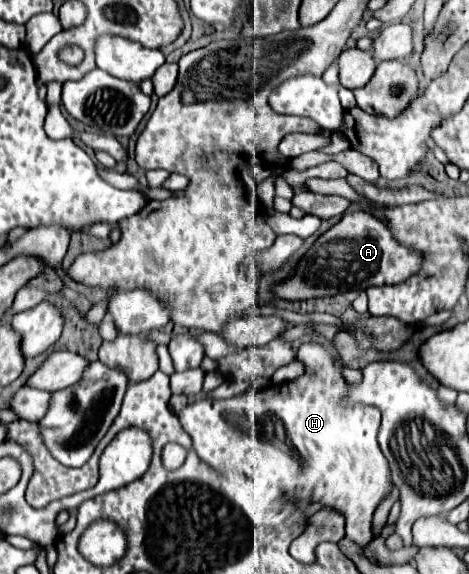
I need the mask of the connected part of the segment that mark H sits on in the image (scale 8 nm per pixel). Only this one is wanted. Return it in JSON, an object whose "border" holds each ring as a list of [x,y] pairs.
{"border":[[[303,342],[297,350],[297,360],[305,366],[303,376],[285,384],[275,384],[273,388],[251,388],[245,394],[227,400],[201,398],[187,404],[187,408],[177,414],[179,422],[193,438],[193,448],[199,458],[217,472],[243,470],[243,474],[247,474],[245,470],[251,470],[253,462],[285,462],[285,476],[279,482],[283,496],[295,502],[321,502],[321,506],[343,512],[345,536],[365,548],[369,542],[373,512],[393,486],[389,462],[377,444],[381,412],[375,406],[341,404],[341,400],[345,400],[345,392],[349,392],[349,386],[341,374],[341,368],[335,364],[333,354],[323,344]]]}

